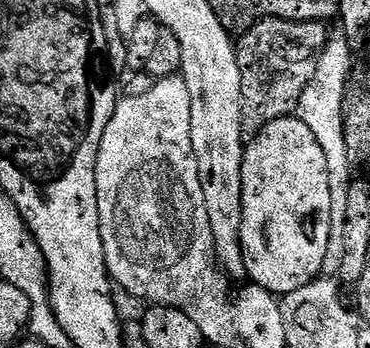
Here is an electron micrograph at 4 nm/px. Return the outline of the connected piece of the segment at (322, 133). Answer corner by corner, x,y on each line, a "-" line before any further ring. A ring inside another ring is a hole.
337,28
332,34
330,31
319,58
321,63
316,67
311,82
306,83
298,95
295,112
313,136
317,137
317,144
321,145
326,163
329,165
331,182
339,184
349,181
350,178
352,181
353,178
352,157
348,150
344,121
347,75
353,68
353,45
344,29

